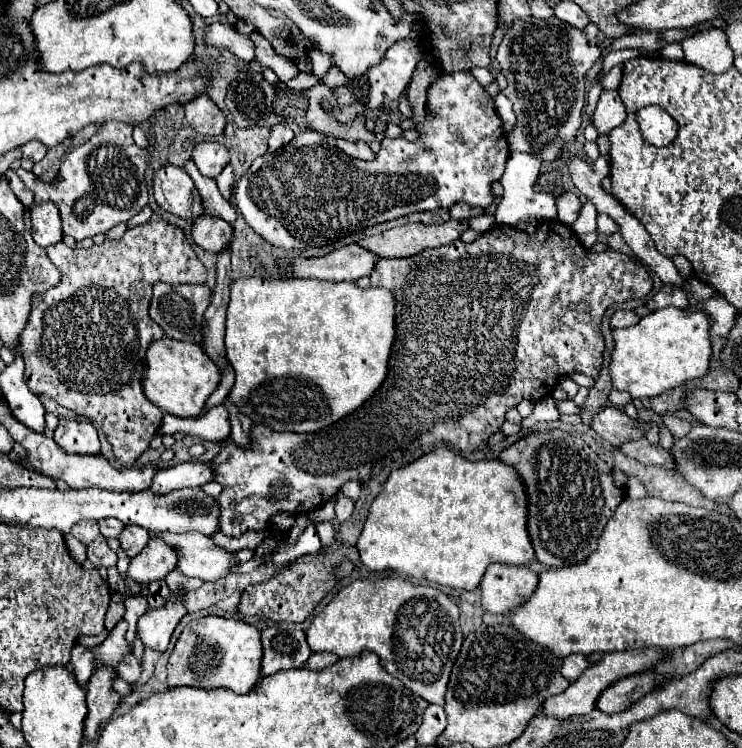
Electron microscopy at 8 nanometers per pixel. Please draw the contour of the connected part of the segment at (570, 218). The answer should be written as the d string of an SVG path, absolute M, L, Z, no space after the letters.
M565 192L562 194L562 198L558 198L556 206L558 206L558 218L560 218L564 224L570 226L570 224L578 218L580 208L582 208L582 202L580 202L578 194Z

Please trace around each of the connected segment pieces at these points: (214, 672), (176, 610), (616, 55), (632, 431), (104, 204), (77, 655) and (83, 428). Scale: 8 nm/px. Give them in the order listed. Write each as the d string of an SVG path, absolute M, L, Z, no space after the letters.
M204 616L204 618L190 622L184 628L182 636L188 636L188 634L202 638L202 642L214 652L214 658L218 660L218 664L204 676L200 676L194 670L188 670L188 672L184 672L184 676L170 682L170 686L194 686L194 688L208 688L208 690L228 688L238 694L246 694L246 692L250 692L250 688L254 688L260 682L260 678L262 678L262 672L260 672L262 642L260 642L260 630L256 626L242 622L240 618Z
M186 590L170 592L164 606L148 610L138 620L138 634L144 642L144 646L158 650L158 652L164 652L168 648L168 642L172 638L176 624L188 614L188 610L184 606L184 594L186 594Z
M638 50L611 51L606 58L603 58L603 68L600 74L606 74L612 66L622 64L622 62L626 62L626 60L632 60L632 58L638 58Z
M606 406L592 420L592 430L616 448L642 438L650 430L650 426L650 422L642 422L640 418L628 418L622 410L614 406Z
M106 122L98 126L88 142L68 154L54 182L46 184L21 167L16 174L34 192L34 204L38 204L38 198L46 198L58 206L64 234L84 240L108 232L118 222L128 222L148 204L148 184L144 178L148 160L150 154L134 144L130 124Z
M76 644L72 650L72 668L74 668L74 676L78 680L80 686L86 686L88 678L94 672L94 654L90 648Z
M58 418L58 426L54 430L54 442L62 446L70 454L98 454L100 442L98 432L92 422L78 422L68 418Z

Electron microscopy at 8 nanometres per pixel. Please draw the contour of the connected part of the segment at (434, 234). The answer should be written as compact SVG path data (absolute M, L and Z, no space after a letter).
M448 220L446 224L404 224L400 228L386 230L378 236L362 238L358 244L382 258L406 258L422 252L424 248L446 246L452 244L462 230L466 228L464 222Z

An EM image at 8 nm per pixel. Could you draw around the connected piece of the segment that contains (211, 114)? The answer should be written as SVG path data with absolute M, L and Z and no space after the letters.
M202 94L196 100L184 104L186 110L186 120L188 124L204 134L204 136L220 136L224 132L226 126L226 116L222 114L222 110L210 100L210 96Z

